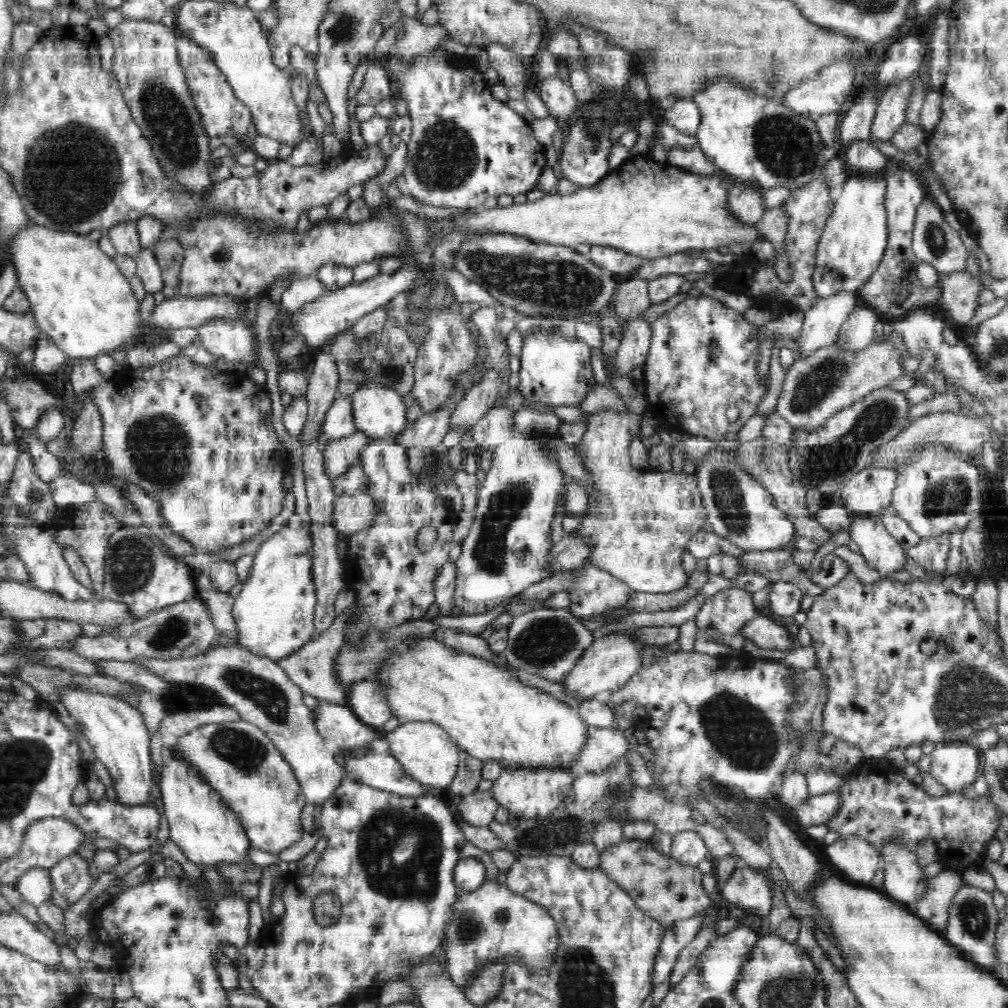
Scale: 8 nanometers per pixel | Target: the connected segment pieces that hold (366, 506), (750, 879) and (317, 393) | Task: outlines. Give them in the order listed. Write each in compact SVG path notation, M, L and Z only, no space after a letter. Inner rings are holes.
M366 491L353 495L340 495L332 510L334 529L344 536L350 536L370 529L375 525L376 501Z
M752 867L735 869L721 886L722 898L742 912L756 918L766 918L772 908L771 882Z
M321 346L320 353L312 363L314 367L305 392L308 407L307 419L299 435L296 436L302 448L308 446L312 440L316 440L318 432L322 431L326 413L337 399L338 382L340 382L336 363L326 346Z

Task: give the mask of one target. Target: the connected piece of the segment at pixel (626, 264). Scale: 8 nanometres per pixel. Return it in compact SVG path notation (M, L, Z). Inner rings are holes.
M594 246L590 249L591 261L611 274L633 274L645 259L628 254L622 249L606 246Z

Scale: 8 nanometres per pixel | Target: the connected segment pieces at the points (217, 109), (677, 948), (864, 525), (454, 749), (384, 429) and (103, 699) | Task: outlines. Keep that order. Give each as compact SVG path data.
M178 35L176 40L179 64L184 70L187 84L196 104L196 109L201 115L201 124L206 135L210 138L236 137L245 138L250 124L252 124L252 113L234 95L234 90L228 85L226 77L217 68L211 53L195 44L188 37Z
M705 913L696 914L692 918L678 920L678 922L674 922L674 926L670 930L665 932L655 956L653 975L651 976L653 988L664 984L664 980L670 976L679 952L686 948L686 945L694 940L698 931L703 928L704 916Z
M856 517L848 532L868 566L876 569L882 579L904 570L906 552L877 519Z
M432 721L402 722L387 733L386 740L407 775L432 791L445 794L457 775L460 748L439 724Z
M360 385L350 399L356 428L366 436L393 440L408 426L404 397L392 388Z
M64 687L58 696L68 714L81 728L81 734L86 737L96 757L108 769L117 793L116 800L124 806L150 806L150 735L142 713L113 695L92 692L82 687Z

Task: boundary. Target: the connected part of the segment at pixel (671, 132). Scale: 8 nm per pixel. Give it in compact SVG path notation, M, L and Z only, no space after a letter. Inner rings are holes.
M663 120L656 126L655 145L648 152L651 157L658 162L666 162L668 150L670 148L682 147L692 148L698 144L695 135L686 136L680 130L669 126Z

